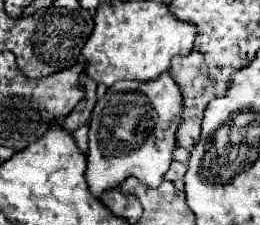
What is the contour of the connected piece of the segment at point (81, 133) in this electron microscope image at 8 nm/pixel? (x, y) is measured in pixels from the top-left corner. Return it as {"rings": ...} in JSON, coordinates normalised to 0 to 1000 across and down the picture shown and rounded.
{"rings":[[[342,547],[323,551],[312,569],[300,569],[281,591],[296,649],[304,653],[308,671],[327,689],[338,676],[338,631],[342,631],[338,591],[342,591]]]}

